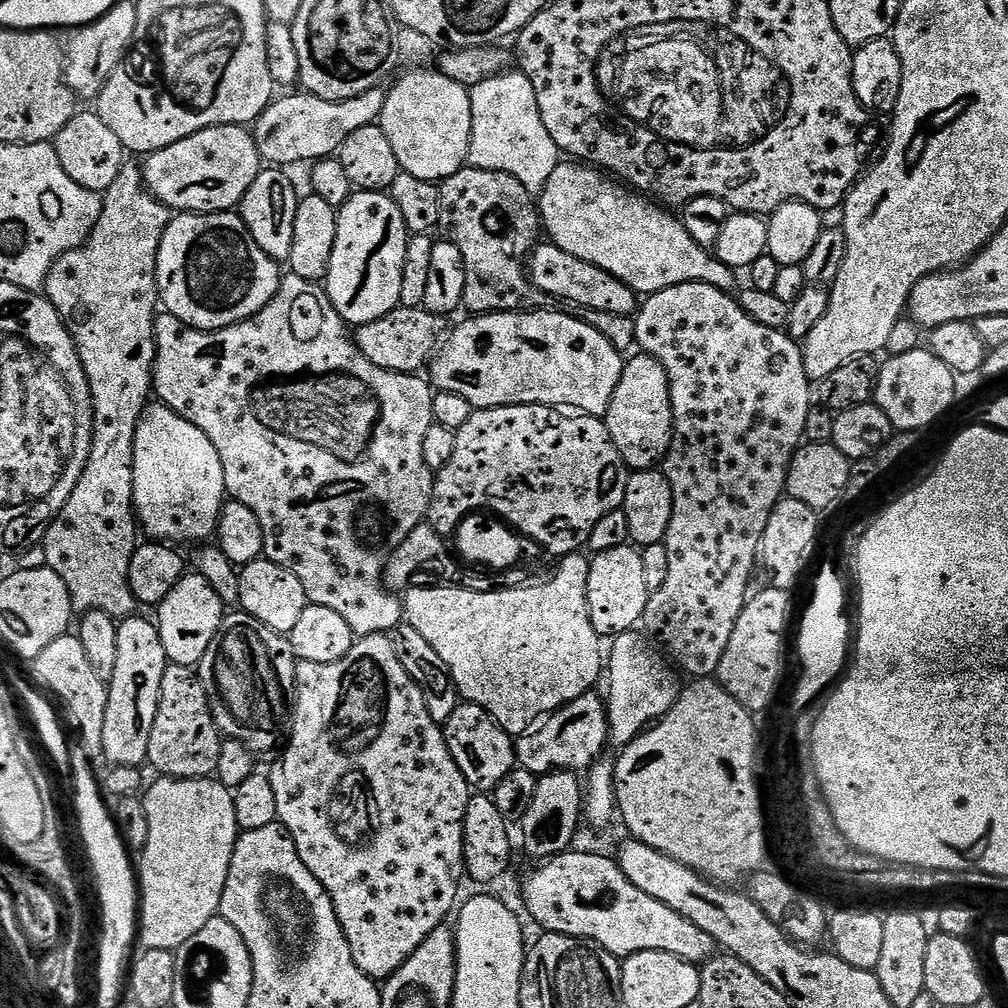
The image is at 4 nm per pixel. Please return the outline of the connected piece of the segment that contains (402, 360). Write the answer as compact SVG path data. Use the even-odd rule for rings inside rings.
M398 307L374 322L359 325L355 329L354 339L362 354L366 354L366 358L370 358L374 366L382 366L391 372L416 374L421 371L420 367L423 364L425 367L431 361L441 343L440 324L441 317L434 315L425 307Z

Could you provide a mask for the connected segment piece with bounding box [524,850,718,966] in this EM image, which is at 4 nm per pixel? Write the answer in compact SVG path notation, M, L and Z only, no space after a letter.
M569 850L561 856L545 859L544 864L524 884L524 904L528 912L544 927L545 933L557 932L563 936L577 936L580 940L590 940L602 946L617 958L627 958L639 952L665 952L674 954L686 962L700 966L717 955L718 945L706 930L698 930L694 922L682 918L670 906L642 894L626 874L622 874L619 863L608 856L599 856L596 852L576 852Z

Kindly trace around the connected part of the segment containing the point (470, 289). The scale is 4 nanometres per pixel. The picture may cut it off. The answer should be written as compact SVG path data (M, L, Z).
M465 166L459 172L455 172L449 180L440 184L440 197L442 198L441 225L445 229L456 228L454 243L458 246L458 250L462 250L462 258L466 262L463 307L469 308L467 310L469 313L531 312L553 307L552 297L538 290L538 286L532 284L532 277L526 271L524 259L533 248L537 247L541 239L539 236L542 236L542 221L533 193L528 192L526 186L518 182L518 178L505 172Z

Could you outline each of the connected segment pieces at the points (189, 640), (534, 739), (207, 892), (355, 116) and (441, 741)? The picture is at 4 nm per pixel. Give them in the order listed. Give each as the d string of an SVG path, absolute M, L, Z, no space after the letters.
M185 574L178 586L174 586L174 590L170 590L170 594L166 594L166 598L158 605L158 612L162 646L169 661L174 664L196 666L206 654L210 642L214 642L224 622L226 607L206 578L197 574Z
M593 690L582 694L582 698L574 698L574 702L552 713L535 730L519 737L515 741L517 765L537 774L547 774L553 770L591 769L605 755L604 747L610 744L606 700L598 693Z
M156 778L152 785L147 785L142 799L150 834L146 846L139 853L140 866L138 862L138 896L142 901L138 911L138 940L144 948L167 952L181 948L219 913L238 835L232 798L230 789L215 778Z
M383 87L371 88L366 90L366 94L358 94L354 98L346 98L345 100L327 100L307 94L288 95L292 94L284 94L281 100L280 97L273 99L268 109L254 121L254 135L258 146L258 154L261 161L268 166L288 166L284 164L304 163L307 165L309 162L335 157L339 153L342 142L346 142L346 138L350 138L350 134L354 134L354 130L362 130L362 126L370 126L379 121L384 109L386 92Z
M377 634L357 639L352 649L338 662L306 662L299 661L296 666L296 696L291 719L291 733L283 749L280 765L270 772L274 786L274 798L278 802L278 820L294 838L294 846L302 858L302 862L322 882L332 900L334 910L338 914L338 922L344 931L346 942L350 946L350 954L358 966L377 982L383 982L393 976L434 934L434 930L445 923L448 915L453 915L457 907L456 895L460 892L460 879L466 876L464 863L464 819L470 797L470 789L462 770L458 770L458 762L448 749L441 725L430 718L430 710L426 710L426 698L422 690L406 674L406 666L398 662L396 645L393 637L388 634Z

